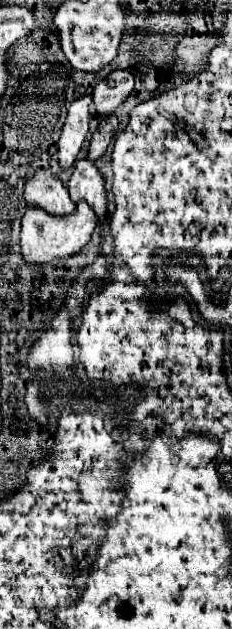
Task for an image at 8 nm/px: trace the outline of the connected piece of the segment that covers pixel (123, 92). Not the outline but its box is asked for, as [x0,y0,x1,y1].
[93,71,133,115]

